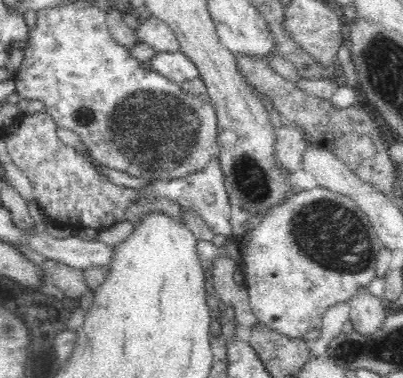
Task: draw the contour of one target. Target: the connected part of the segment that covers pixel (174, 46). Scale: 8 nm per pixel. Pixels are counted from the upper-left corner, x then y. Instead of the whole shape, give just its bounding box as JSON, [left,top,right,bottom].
[134,17,180,53]

